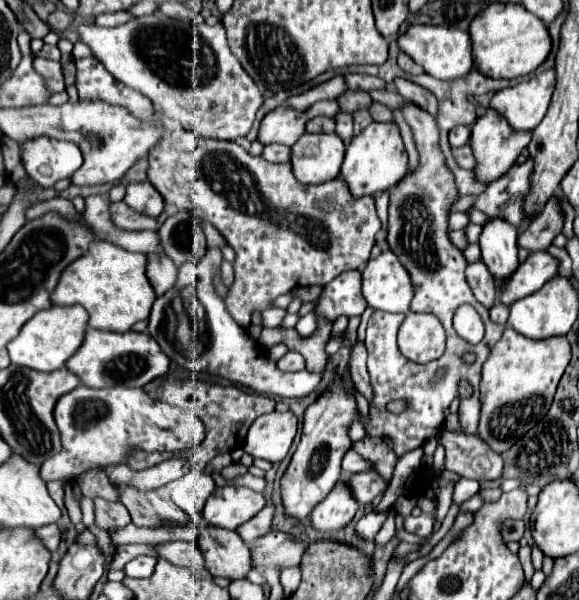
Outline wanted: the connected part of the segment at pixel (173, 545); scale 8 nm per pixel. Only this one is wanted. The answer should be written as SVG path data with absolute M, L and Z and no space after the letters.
M168 541L168 543L154 545L154 549L156 549L158 557L162 557L174 565L184 565L184 567L192 567L192 569L204 567L204 559L202 559L196 543Z

